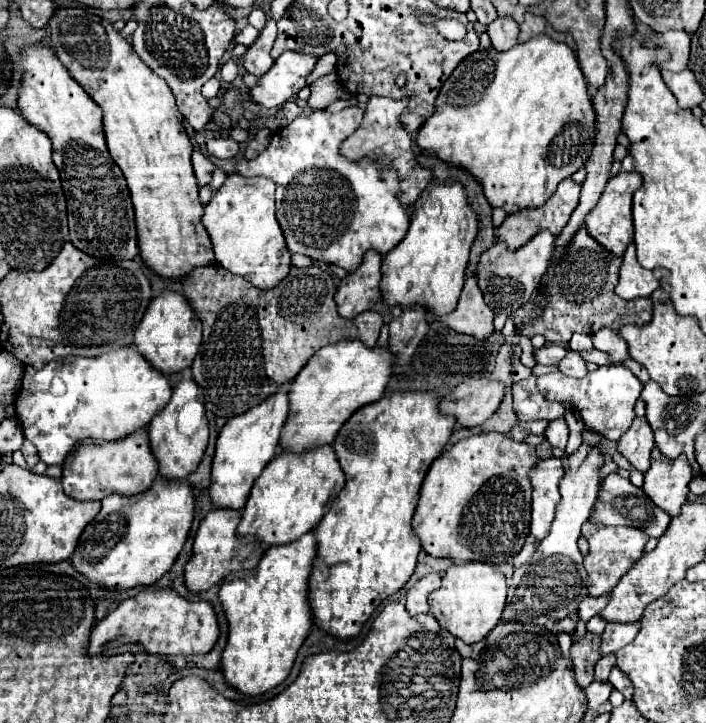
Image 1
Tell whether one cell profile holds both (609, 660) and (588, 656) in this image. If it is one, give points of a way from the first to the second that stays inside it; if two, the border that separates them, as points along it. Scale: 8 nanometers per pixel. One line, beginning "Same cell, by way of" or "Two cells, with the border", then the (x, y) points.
Two cells, with the border (594, 678), (594, 670), (596, 664), (604, 656)

